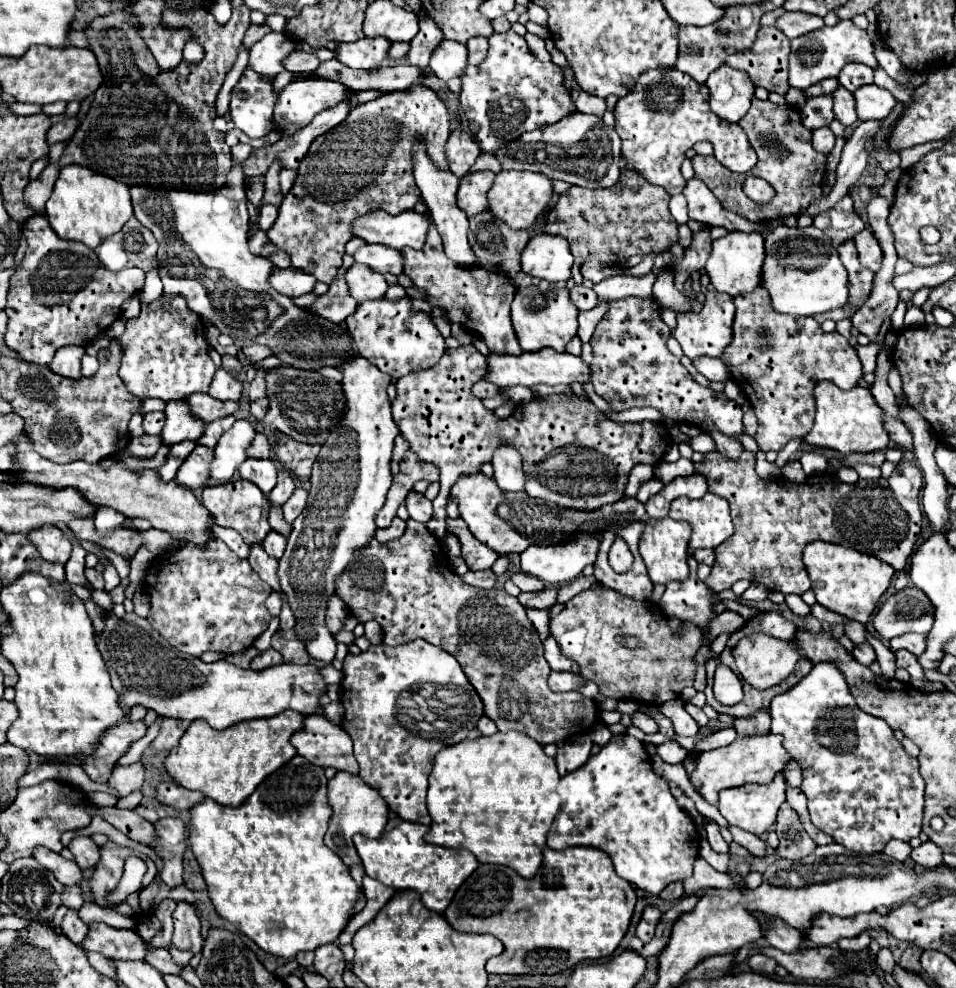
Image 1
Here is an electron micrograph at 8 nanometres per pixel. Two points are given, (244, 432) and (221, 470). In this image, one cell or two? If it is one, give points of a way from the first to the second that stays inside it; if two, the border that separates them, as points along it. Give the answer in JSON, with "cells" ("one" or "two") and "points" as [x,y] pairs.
{"cells":"one","points":[[235,451]]}

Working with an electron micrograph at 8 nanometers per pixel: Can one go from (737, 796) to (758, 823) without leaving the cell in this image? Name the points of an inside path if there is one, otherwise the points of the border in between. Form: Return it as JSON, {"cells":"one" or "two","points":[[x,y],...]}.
{"cells":"one","points":[[755,823]]}

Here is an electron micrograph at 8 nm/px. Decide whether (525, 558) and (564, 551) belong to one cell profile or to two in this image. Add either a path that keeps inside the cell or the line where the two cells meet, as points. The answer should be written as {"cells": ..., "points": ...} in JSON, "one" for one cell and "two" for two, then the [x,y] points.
{"cells":"one","points":[[545,557]]}

